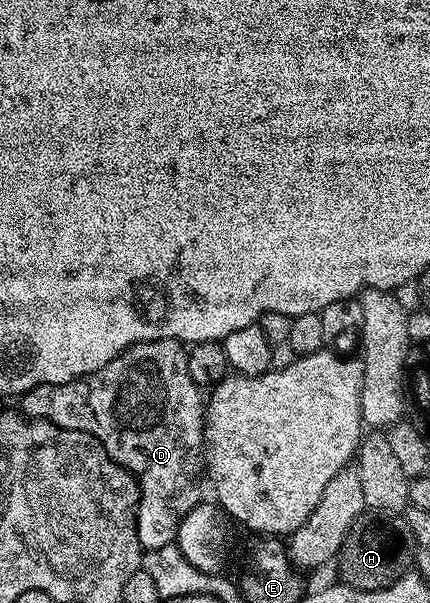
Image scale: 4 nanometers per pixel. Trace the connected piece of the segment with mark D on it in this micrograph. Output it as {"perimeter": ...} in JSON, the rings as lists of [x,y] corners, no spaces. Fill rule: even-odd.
{"perimeter":[[[171,338],[156,340],[155,342],[141,342],[135,346],[128,347],[122,354],[117,354],[104,368],[86,375],[84,378],[78,378],[75,382],[65,382],[64,384],[44,384],[26,391],[21,395],[20,406],[21,413],[27,418],[41,418],[43,422],[51,422],[65,430],[79,430],[85,434],[91,434],[106,450],[106,454],[117,466],[122,466],[129,474],[133,474],[138,481],[138,509],[134,515],[134,524],[138,539],[142,545],[143,551],[155,550],[171,545],[178,537],[178,529],[181,521],[184,520],[194,506],[200,502],[198,497],[198,477],[201,479],[204,474],[204,451],[202,449],[202,424],[204,421],[204,394],[203,391],[188,376],[188,360],[186,359],[188,350],[185,345]]]}

